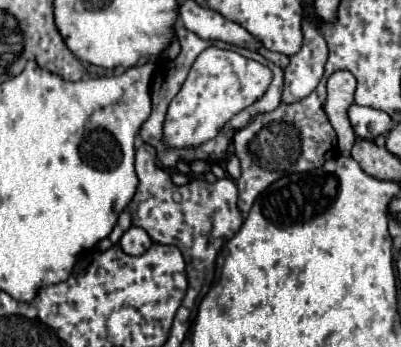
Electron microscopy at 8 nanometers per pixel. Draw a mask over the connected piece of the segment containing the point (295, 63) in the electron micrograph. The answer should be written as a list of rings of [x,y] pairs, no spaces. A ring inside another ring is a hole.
[[[305,22],[303,24],[303,46],[291,56],[289,68],[285,68],[285,88],[283,102],[297,102],[315,90],[323,76],[323,66],[327,60],[327,44],[319,30]]]

